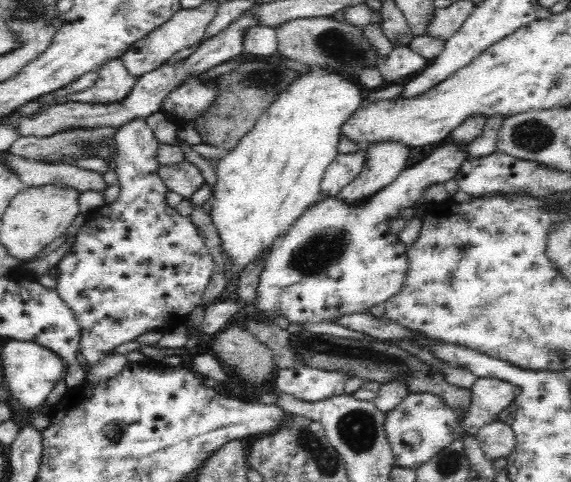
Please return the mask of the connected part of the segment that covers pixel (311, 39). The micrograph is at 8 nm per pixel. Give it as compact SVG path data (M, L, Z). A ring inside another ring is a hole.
M316 17L289 20L275 29L280 54L289 60L308 64L312 69L328 69L358 82L362 70L376 68L378 64L376 48L370 44L361 26L333 17Z

